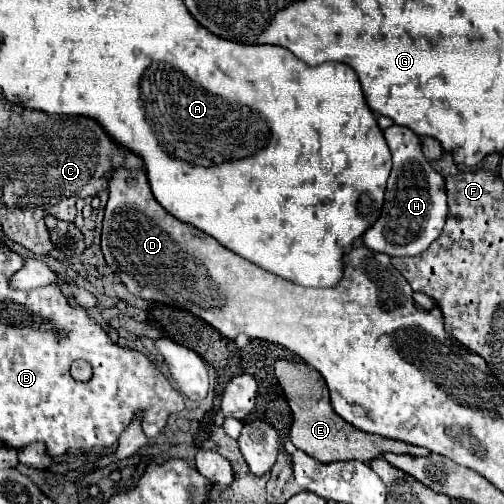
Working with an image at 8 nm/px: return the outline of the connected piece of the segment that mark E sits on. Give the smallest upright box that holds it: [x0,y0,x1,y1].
[275,360,429,464]

